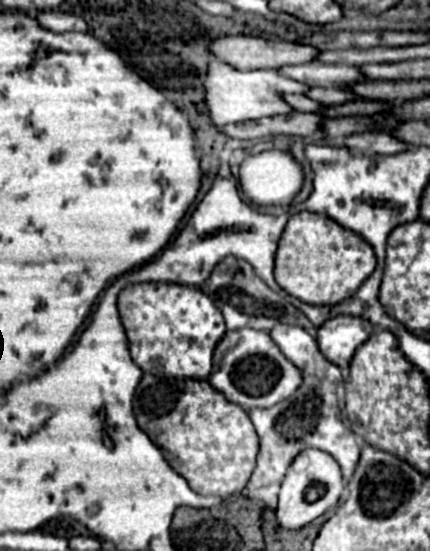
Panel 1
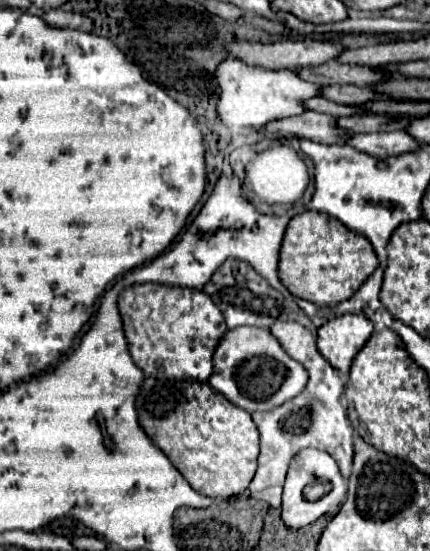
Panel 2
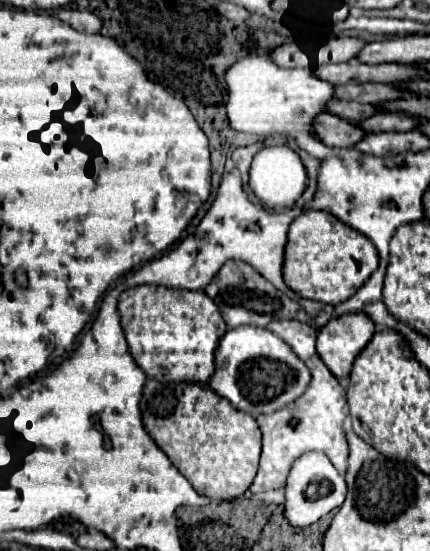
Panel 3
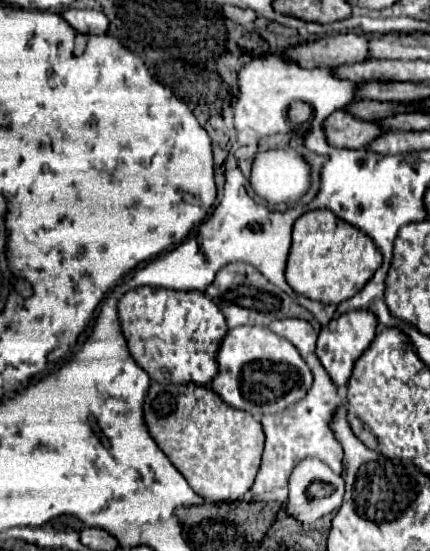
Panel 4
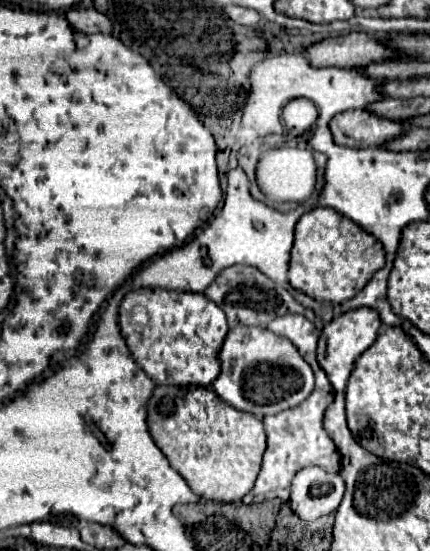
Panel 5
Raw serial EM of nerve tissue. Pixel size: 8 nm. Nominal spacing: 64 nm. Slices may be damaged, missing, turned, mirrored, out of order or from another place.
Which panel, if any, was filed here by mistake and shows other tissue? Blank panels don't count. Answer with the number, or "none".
none

